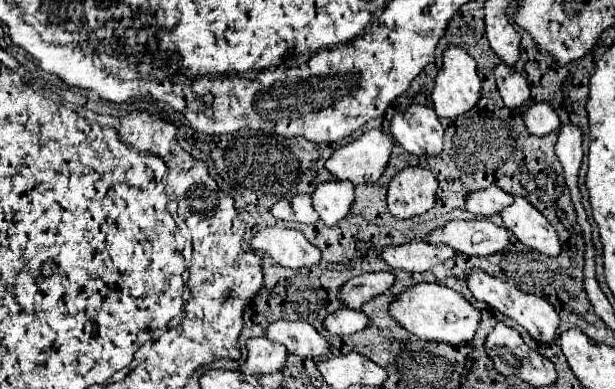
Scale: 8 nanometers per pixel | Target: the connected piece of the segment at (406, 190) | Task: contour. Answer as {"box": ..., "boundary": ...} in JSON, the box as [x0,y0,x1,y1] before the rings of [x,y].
{"box":[387,166,437,218],"boundary":[[[407,166],[389,182],[387,204],[397,218],[411,218],[427,212],[435,202],[437,178],[429,168]]]}

